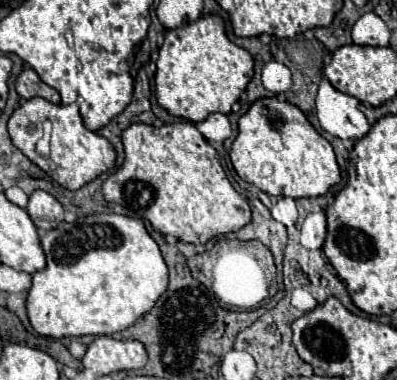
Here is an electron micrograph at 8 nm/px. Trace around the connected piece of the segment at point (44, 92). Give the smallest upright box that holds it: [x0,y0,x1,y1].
[16,66,60,104]

